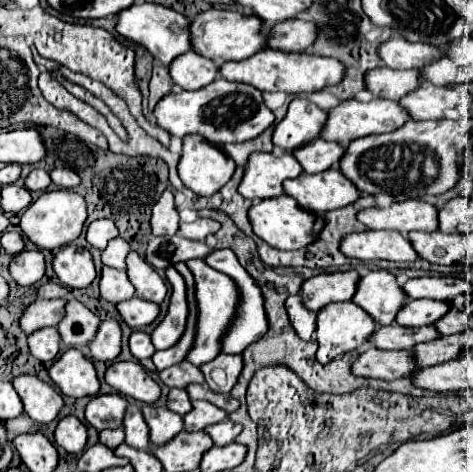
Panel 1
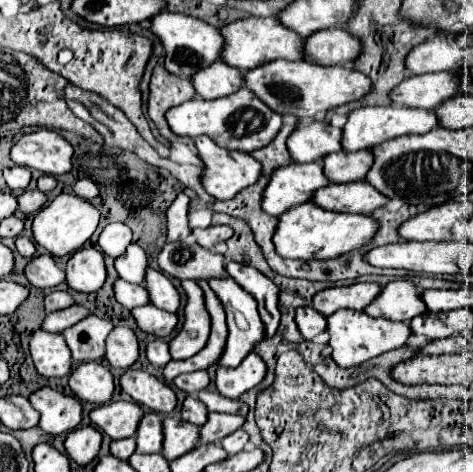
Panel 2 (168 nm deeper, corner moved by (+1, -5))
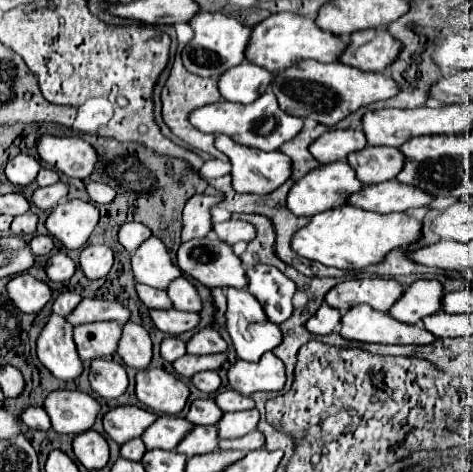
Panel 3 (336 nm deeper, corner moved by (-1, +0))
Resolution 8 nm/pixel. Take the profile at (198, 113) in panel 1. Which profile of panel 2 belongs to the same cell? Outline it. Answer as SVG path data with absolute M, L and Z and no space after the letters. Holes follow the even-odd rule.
M241 88L241 92L233 92L233 96L217 100L203 100L203 98L187 100L181 106L173 106L165 114L165 120L171 132L175 132L177 136L195 138L199 134L205 134L217 146L241 152L253 152L267 146L281 128L281 116L273 112L267 104L263 104L257 96L253 96L253 92L247 88Z

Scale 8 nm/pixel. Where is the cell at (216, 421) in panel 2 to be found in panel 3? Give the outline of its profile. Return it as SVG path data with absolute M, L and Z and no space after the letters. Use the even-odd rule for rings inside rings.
M257 409L237 411L237 413L225 413L221 417L221 421L217 423L219 439L243 437L243 435L255 431L257 429L257 423L259 423L259 411Z

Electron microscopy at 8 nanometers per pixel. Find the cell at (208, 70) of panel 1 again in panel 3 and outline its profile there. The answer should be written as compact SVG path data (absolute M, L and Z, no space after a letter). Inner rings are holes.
M243 63L225 71L219 79L223 99L235 103L253 103L275 79L275 75L259 65Z

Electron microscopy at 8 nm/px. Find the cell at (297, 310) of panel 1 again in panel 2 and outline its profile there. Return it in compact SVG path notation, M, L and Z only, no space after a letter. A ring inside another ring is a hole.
M301 306L301 308L297 308L297 312L295 312L295 322L297 322L297 326L299 326L301 336L305 336L305 340L311 340L311 338L317 336L319 332L323 332L325 326L327 326L325 316L319 314L317 310L313 310L311 306Z

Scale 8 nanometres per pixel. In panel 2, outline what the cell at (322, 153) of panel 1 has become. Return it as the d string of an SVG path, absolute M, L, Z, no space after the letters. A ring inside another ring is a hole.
M369 150L361 152L331 152L329 156L323 156L323 168L325 176L329 176L331 182L353 182L363 180L367 170L373 164L373 156Z

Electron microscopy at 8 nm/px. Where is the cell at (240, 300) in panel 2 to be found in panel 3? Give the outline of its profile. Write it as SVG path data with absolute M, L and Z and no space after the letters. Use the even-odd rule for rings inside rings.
M227 289L227 311L225 311L225 327L227 327L227 333L233 341L233 347L239 355L239 359L243 361L259 361L263 353L267 351L273 351L281 341L283 341L283 335L281 335L281 329L279 325L271 323L259 301L247 291L247 289Z

